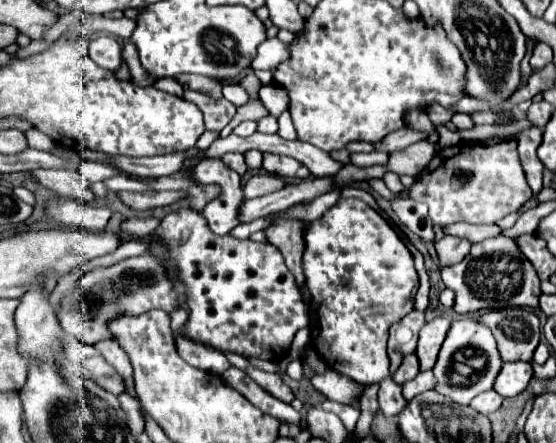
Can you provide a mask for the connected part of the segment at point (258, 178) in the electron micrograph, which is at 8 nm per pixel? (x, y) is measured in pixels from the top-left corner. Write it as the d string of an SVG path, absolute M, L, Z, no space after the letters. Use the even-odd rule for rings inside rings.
M254 175L248 179L248 183L244 185L244 199L252 199L256 197L262 197L262 195L268 195L274 193L274 191L280 191L284 189L288 183L280 177L274 177L274 175Z

